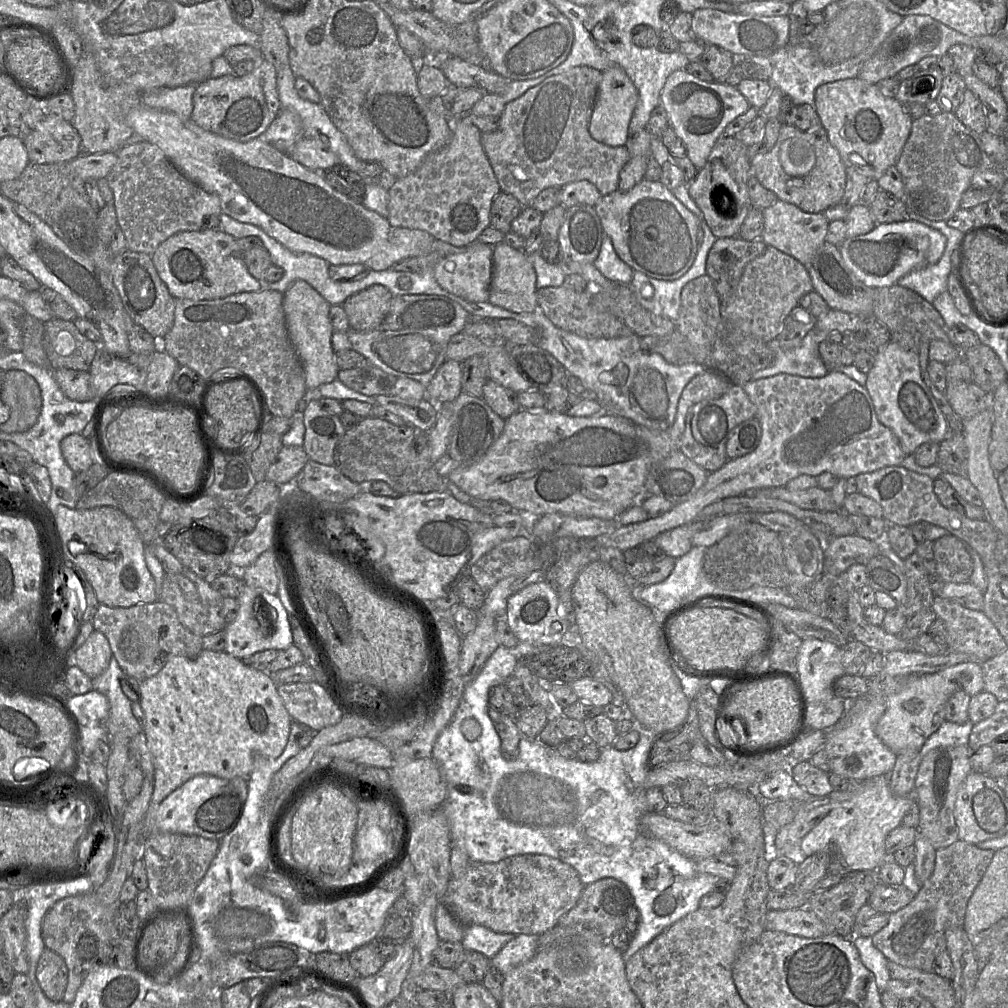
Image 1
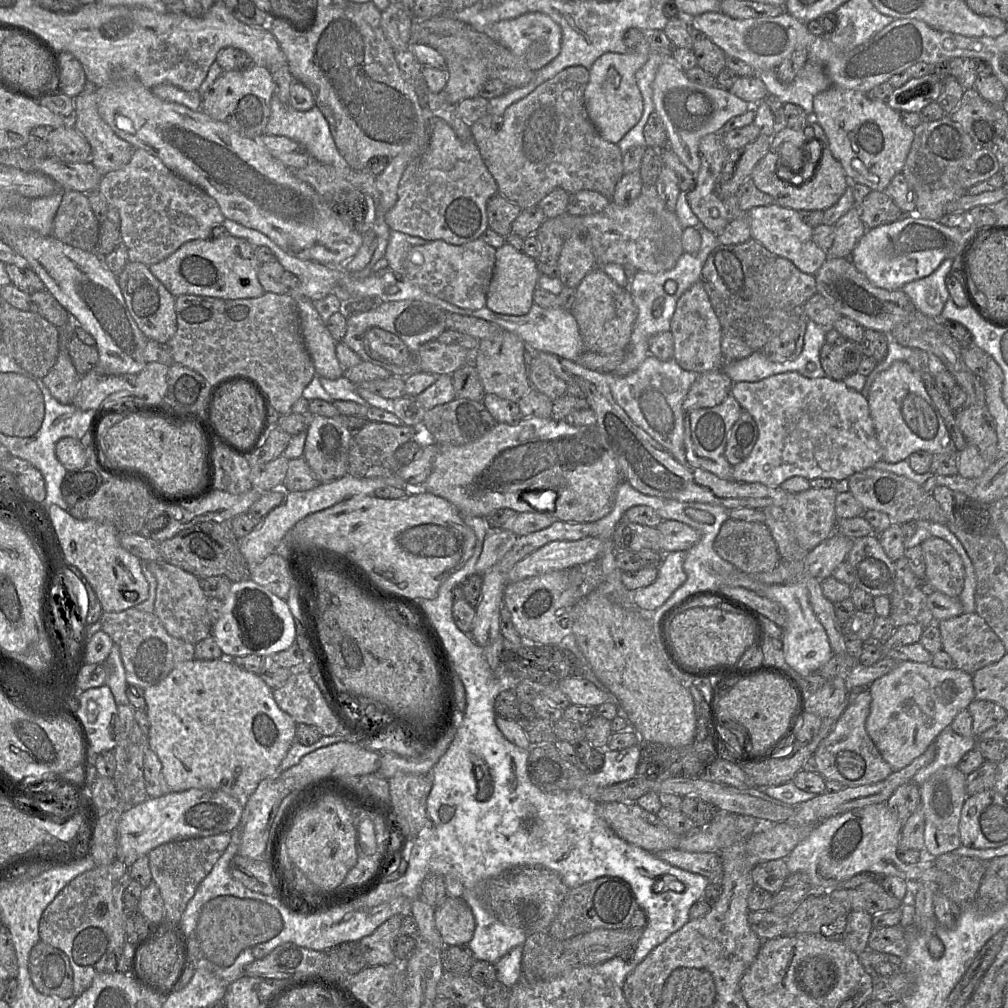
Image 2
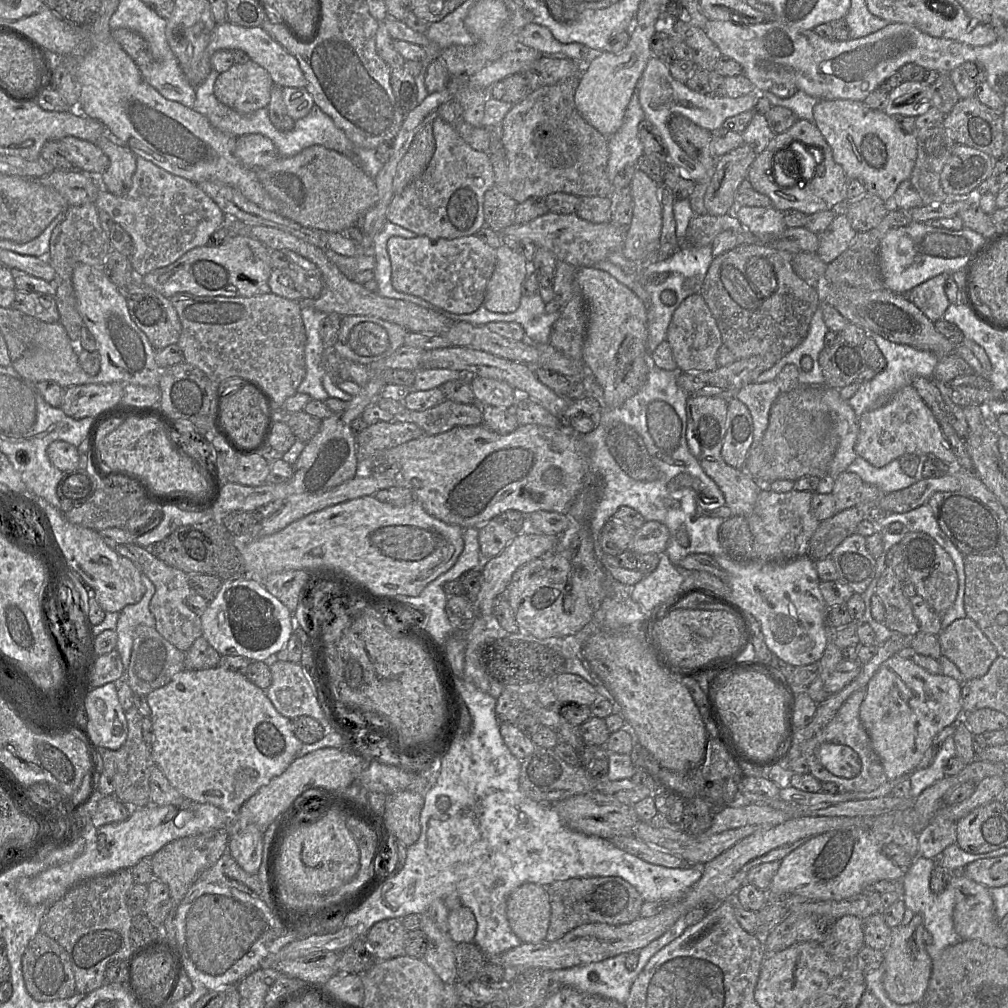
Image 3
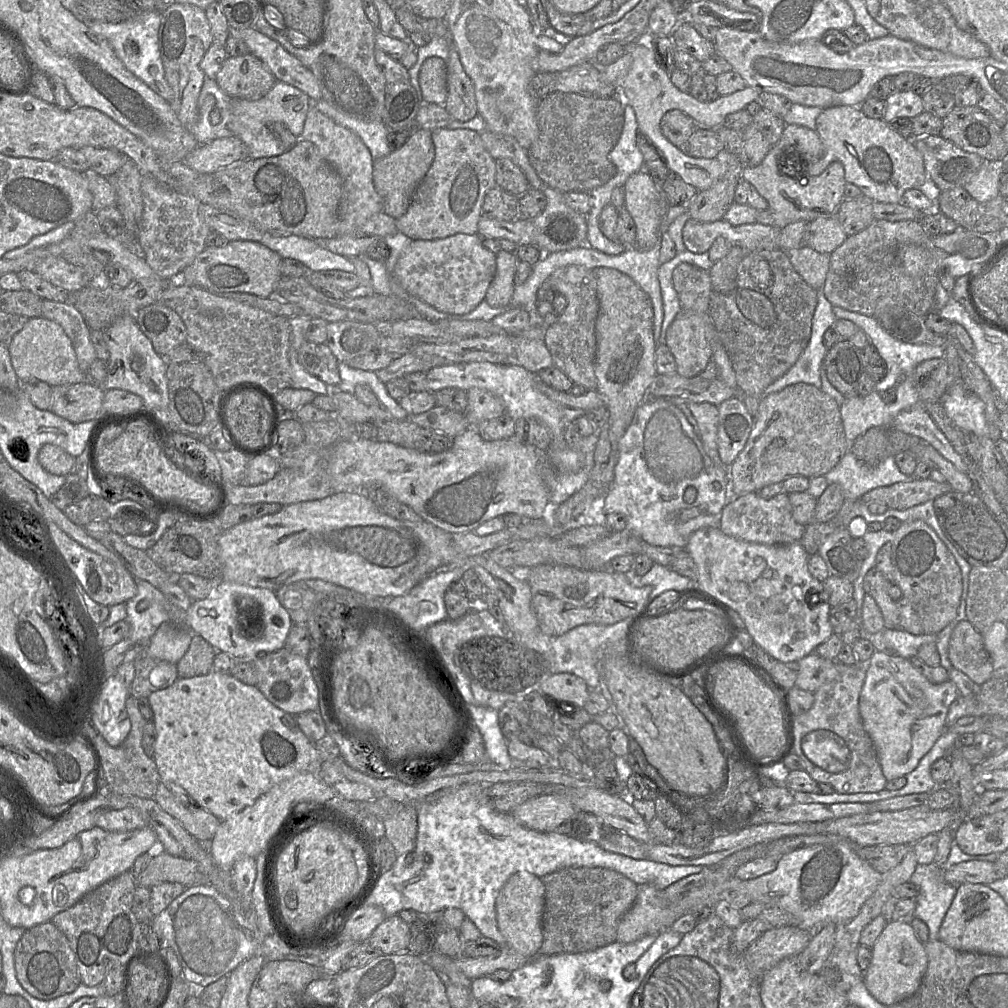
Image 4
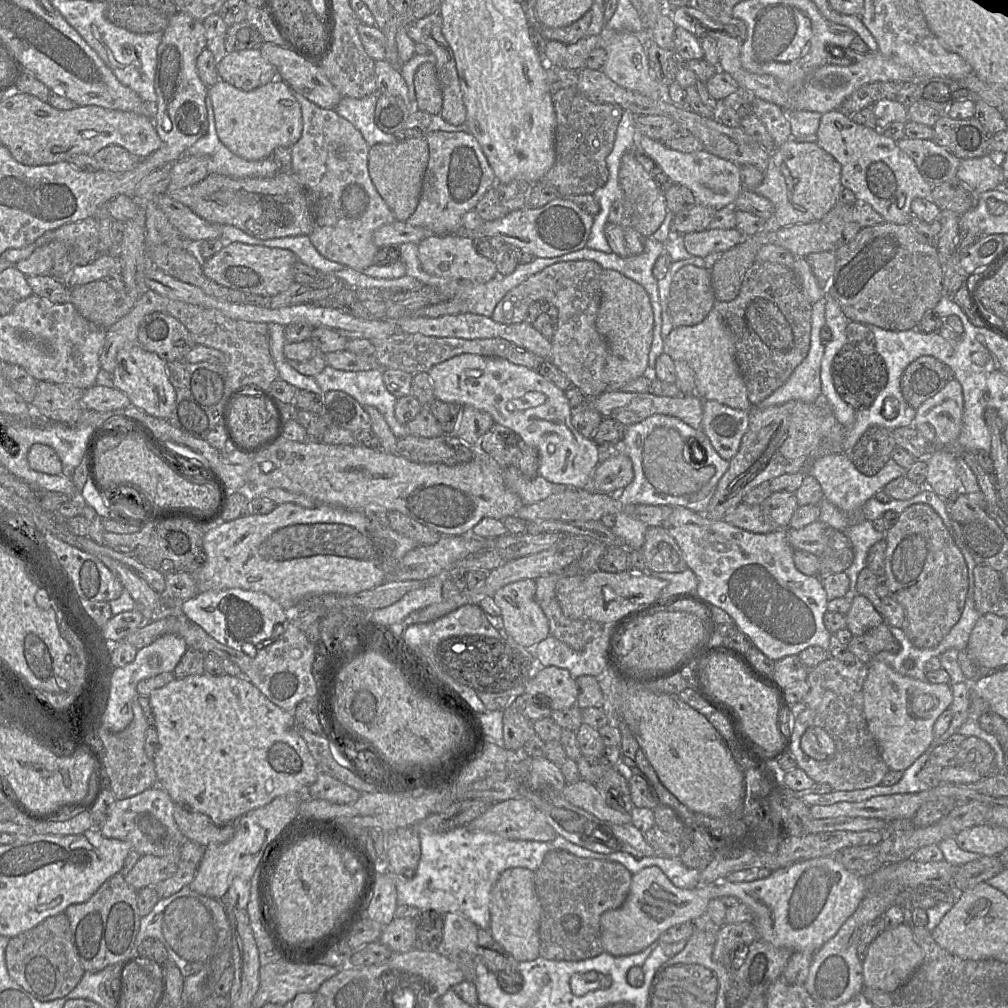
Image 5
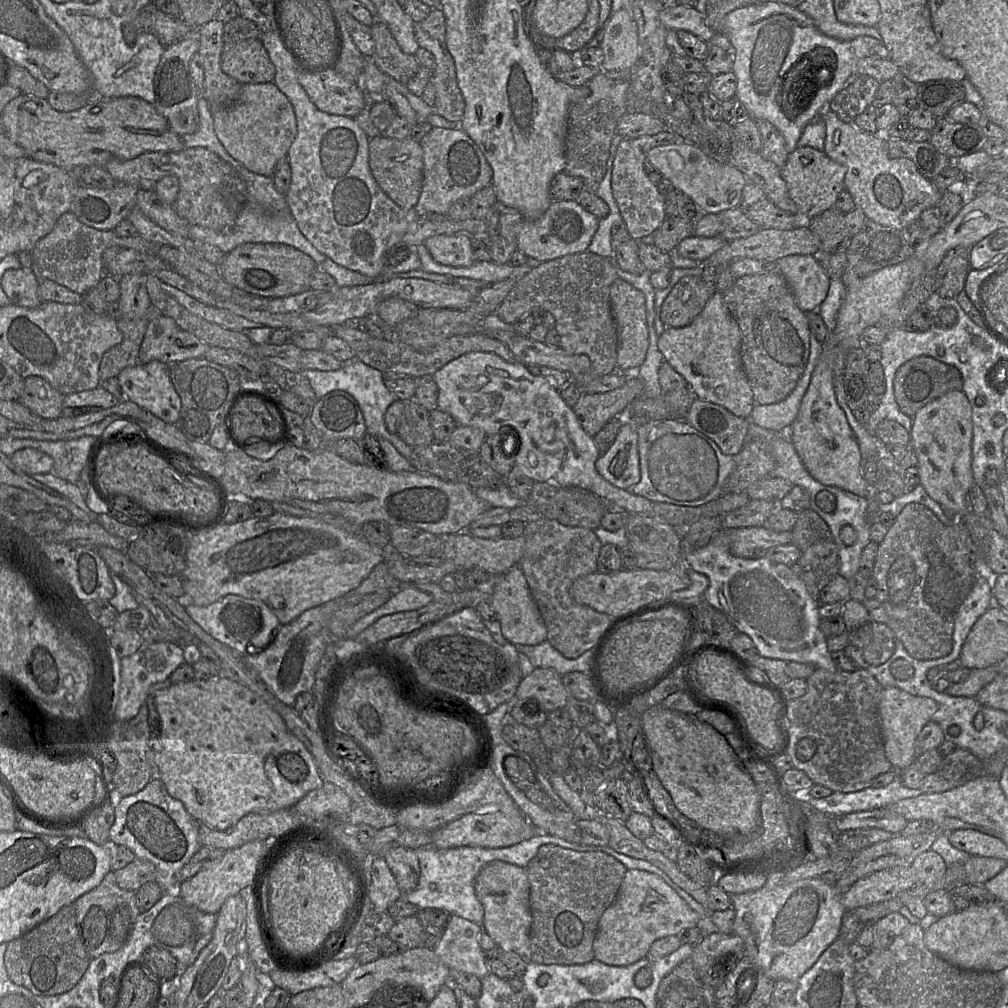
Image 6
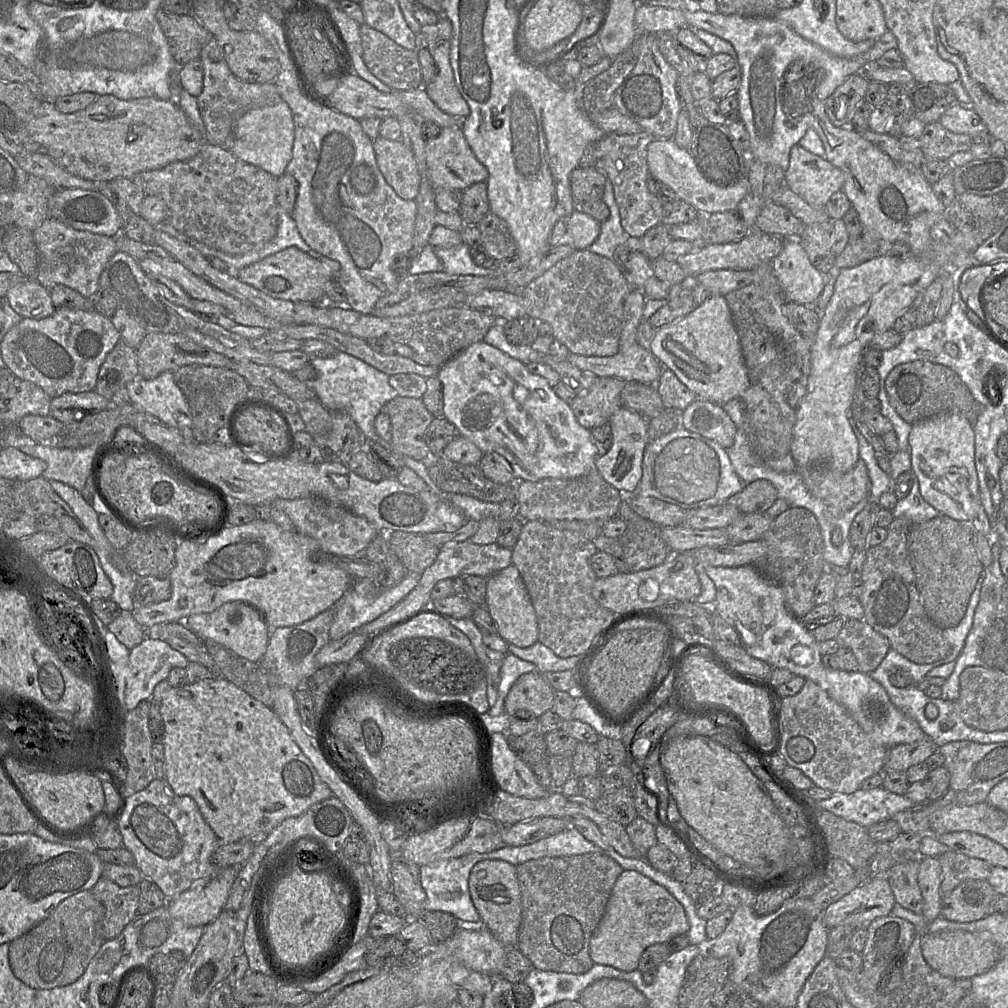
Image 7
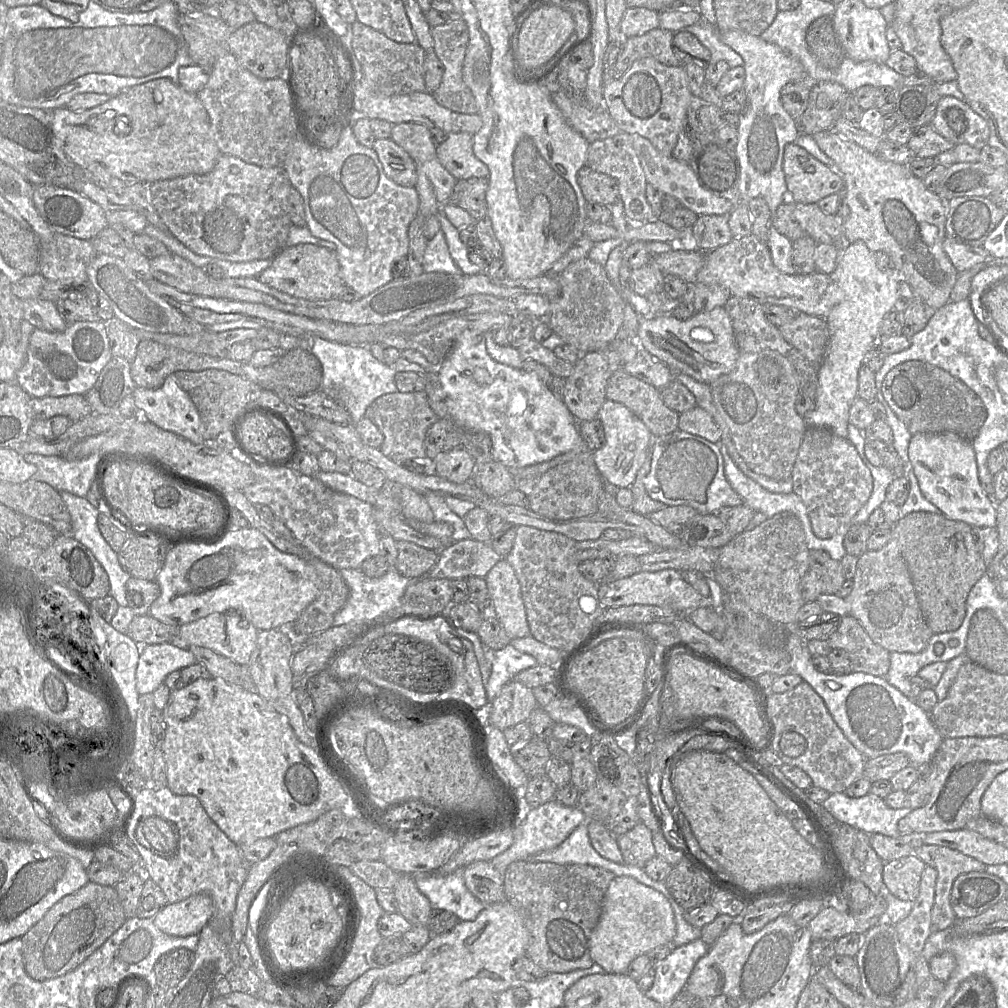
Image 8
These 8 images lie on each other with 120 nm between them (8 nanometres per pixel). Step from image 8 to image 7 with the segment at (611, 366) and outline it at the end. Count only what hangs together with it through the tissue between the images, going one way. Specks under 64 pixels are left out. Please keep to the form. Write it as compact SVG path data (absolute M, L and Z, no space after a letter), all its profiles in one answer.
M597 377L587 390L577 393L570 406L578 423L588 430L609 421L621 407L621 391L626 381L612 377Z

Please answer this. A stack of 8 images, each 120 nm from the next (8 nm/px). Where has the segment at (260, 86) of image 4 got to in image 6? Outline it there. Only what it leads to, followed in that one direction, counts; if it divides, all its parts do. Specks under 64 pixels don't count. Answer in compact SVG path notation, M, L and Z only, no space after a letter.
M260 38L225 42L221 68L242 84L274 82L276 69Z

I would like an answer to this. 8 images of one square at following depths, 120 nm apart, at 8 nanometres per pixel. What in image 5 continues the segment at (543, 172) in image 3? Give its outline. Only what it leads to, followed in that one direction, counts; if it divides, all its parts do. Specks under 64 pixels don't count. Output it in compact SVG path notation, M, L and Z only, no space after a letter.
M576 87L559 89L552 94L556 116L555 163L540 181L547 181L557 188L562 197L593 194L603 187L609 176L606 157L612 152L618 124L624 109L612 103L594 103L588 100Z

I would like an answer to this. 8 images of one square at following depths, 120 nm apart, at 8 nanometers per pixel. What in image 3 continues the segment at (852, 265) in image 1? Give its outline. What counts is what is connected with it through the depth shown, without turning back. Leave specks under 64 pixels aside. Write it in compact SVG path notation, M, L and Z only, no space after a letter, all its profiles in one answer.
M911 222L907 226L892 228L879 246L879 266L884 287L894 293L906 295L912 288L942 273L964 270L974 254L984 248L989 237L969 228L949 230L936 228L924 222Z

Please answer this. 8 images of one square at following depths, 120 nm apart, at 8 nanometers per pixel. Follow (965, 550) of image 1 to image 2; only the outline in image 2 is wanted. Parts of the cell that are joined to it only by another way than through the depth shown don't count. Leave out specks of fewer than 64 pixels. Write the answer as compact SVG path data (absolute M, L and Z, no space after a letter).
M931 537L920 544L926 565L925 580L936 591L959 598L964 586L964 564L945 540Z

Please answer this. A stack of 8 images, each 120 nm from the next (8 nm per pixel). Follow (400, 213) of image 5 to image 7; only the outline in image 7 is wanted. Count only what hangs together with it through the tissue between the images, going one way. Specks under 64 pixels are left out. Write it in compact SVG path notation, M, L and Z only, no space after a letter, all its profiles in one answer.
M377 137L372 144L377 165L386 182L404 200L415 200L420 175L412 151L400 140Z

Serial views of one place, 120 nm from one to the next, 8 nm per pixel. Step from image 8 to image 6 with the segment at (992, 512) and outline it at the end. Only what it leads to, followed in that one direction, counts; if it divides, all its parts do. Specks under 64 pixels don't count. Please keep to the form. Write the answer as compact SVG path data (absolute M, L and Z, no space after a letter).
M954 390L920 408L912 418L910 448L917 457L920 485L944 510L962 515L969 511L968 491L974 484L972 472L972 418L971 405L962 390Z

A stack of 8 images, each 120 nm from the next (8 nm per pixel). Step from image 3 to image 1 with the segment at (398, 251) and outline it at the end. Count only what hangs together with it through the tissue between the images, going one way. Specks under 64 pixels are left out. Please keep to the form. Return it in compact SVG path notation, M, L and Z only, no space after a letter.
M479 241L460 253L441 258L434 267L437 283L469 302L487 302L492 277L493 246Z

